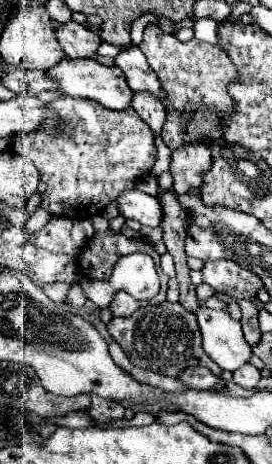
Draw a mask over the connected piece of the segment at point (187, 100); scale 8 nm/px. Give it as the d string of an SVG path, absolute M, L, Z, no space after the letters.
M157 25L145 27L139 49L145 53L149 67L157 73L165 91L167 121L161 131L165 145L175 151L177 147L185 147L185 143L217 143L223 137L225 119L233 113L235 105L229 95L229 83L237 79L237 69L229 55L225 55L221 47L197 39L181 43Z

